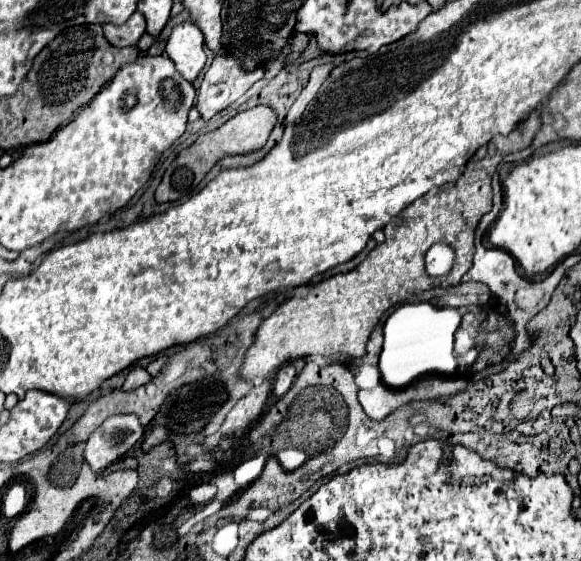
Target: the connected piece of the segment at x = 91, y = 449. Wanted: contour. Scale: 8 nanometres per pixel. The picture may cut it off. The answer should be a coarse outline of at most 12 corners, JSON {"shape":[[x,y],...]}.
{"shape":[[113,415],[91,433],[85,461],[103,471],[141,437],[135,415]]}

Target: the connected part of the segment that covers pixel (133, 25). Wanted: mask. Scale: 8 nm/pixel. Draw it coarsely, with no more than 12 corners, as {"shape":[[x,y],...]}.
{"shape":[[135,11],[123,25],[105,25],[113,47],[131,47],[145,33]]}

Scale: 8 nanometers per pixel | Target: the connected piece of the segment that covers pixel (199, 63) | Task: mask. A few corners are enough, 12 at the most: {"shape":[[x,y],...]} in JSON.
{"shape":[[177,25],[165,53],[193,83],[205,65],[201,29]]}

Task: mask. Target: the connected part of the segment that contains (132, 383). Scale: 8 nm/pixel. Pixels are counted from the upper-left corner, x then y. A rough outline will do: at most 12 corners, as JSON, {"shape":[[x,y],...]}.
{"shape":[[131,369],[123,389],[133,391],[151,381],[145,369]]}

